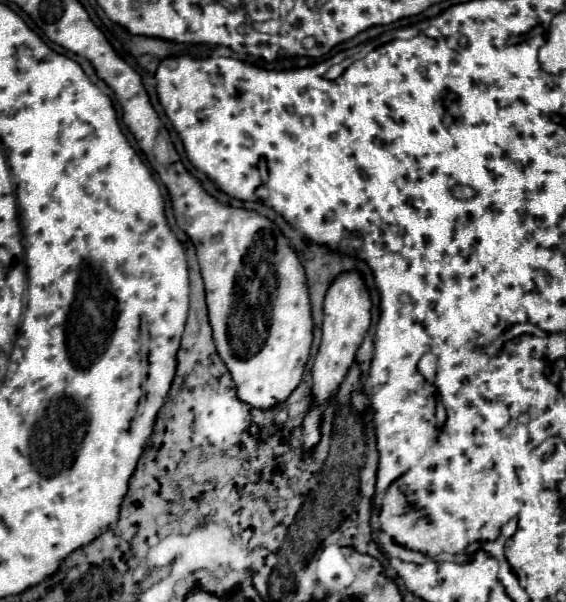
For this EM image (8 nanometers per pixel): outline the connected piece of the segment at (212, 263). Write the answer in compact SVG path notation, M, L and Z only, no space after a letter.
M181 164L159 168L157 174L169 190L177 224L187 232L197 248L215 346L229 372L233 374L239 400L263 410L275 406L277 402L283 402L301 382L313 342L309 284L305 278L305 268L289 246L289 238L285 238L275 222L267 216L255 210L221 204L217 198L205 192L201 182L191 176Z

